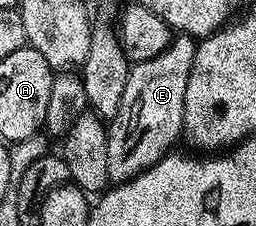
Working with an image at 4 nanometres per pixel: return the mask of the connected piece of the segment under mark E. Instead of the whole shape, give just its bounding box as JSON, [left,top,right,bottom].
[107,35,196,183]

